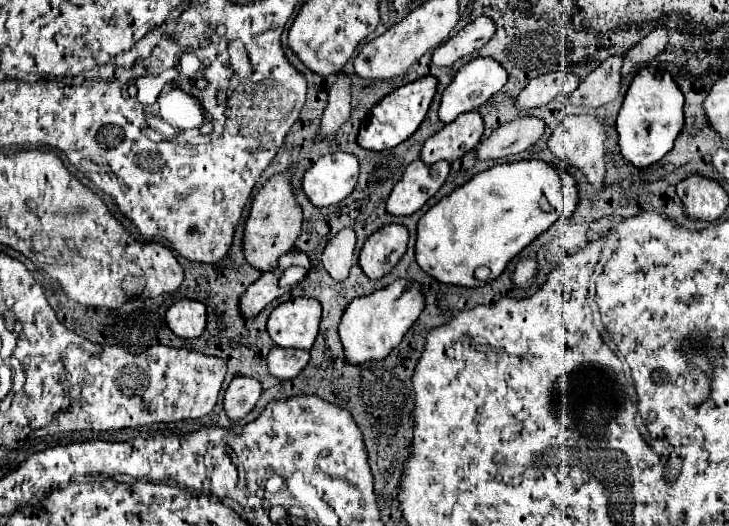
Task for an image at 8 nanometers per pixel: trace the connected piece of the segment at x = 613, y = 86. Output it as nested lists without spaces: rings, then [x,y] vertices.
[[[609,56],[591,74],[581,80],[579,88],[569,96],[569,102],[585,108],[599,108],[613,102],[621,88],[621,64],[623,56]]]

